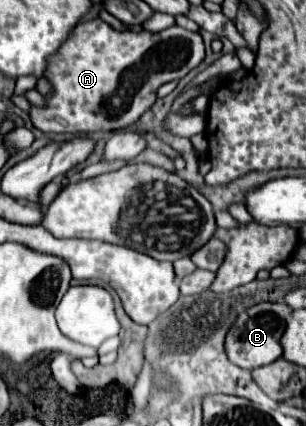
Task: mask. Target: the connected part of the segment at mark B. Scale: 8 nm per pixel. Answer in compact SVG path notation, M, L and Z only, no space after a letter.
M260 303L246 309L226 335L228 359L244 369L256 369L280 359L282 357L280 339L284 335L286 317L288 317L288 307L284 303Z

